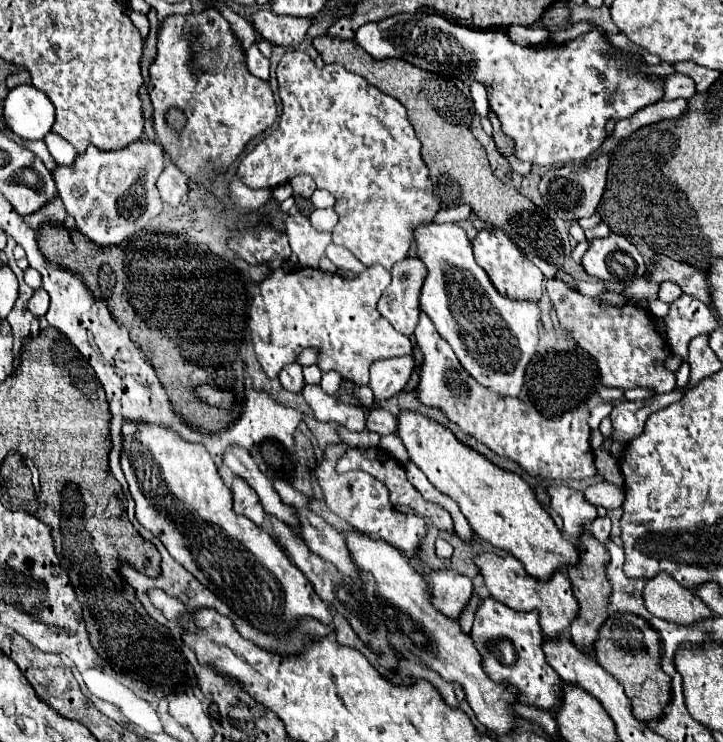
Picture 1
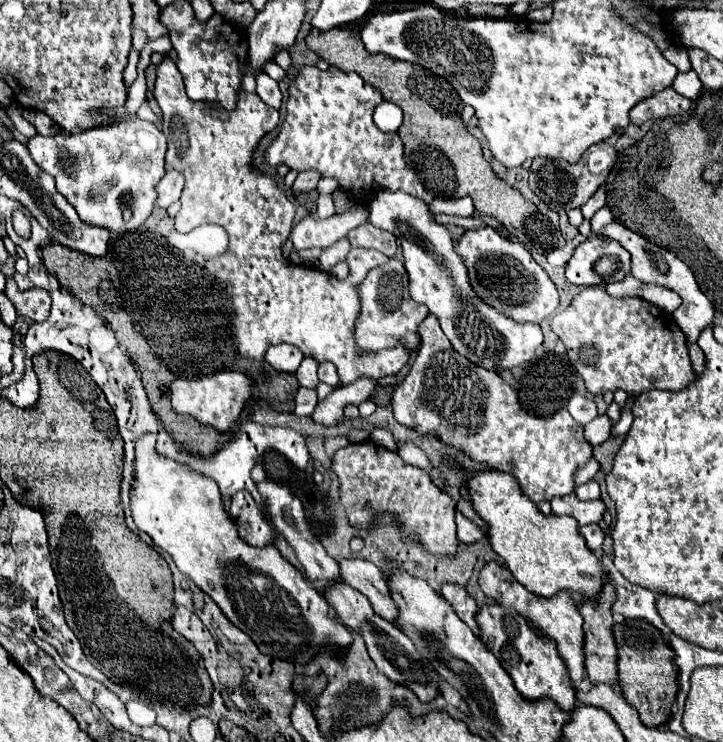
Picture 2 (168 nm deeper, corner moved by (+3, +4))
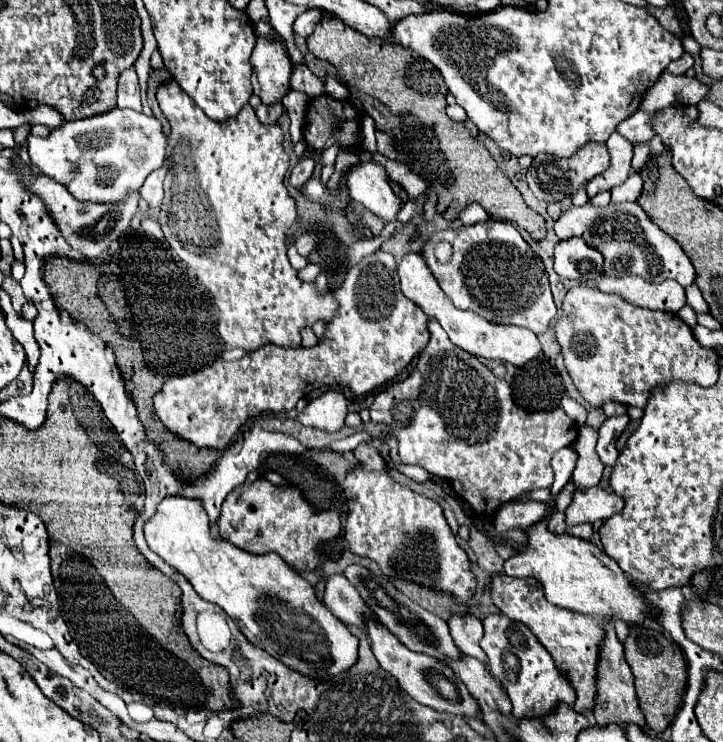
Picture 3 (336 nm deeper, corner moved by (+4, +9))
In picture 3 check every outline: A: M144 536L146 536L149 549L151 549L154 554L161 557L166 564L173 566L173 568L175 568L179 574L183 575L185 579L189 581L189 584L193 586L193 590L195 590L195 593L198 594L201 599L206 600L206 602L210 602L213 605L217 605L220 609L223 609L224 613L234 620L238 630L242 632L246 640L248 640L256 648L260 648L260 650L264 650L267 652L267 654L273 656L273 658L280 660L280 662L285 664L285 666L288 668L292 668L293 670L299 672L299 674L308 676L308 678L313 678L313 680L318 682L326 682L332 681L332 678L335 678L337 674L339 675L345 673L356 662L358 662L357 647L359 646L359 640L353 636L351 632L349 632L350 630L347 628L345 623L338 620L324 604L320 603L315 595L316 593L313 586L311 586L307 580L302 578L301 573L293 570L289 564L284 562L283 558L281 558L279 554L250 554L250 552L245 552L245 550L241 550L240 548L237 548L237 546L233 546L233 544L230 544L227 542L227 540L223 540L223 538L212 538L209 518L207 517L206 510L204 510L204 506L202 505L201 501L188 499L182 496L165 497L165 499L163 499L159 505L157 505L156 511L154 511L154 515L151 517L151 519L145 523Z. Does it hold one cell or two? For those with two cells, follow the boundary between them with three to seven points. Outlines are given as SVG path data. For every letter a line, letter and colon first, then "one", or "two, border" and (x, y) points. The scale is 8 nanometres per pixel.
A: one

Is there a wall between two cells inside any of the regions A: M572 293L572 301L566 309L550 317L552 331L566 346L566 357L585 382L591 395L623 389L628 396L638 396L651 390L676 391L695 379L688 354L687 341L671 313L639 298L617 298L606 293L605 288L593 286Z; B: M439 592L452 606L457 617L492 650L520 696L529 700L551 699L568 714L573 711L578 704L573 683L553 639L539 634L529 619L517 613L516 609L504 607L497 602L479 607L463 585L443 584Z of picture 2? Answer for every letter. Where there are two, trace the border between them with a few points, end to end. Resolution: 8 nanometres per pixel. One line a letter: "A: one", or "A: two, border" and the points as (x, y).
A: one
B: two, border (479, 607), (474, 615), (474, 619), (480, 635)

